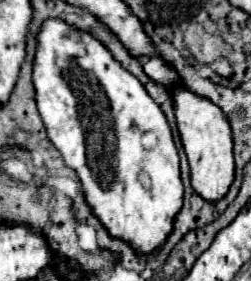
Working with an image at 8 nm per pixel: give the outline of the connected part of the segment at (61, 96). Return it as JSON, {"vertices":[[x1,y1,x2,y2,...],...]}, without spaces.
{"vertices":[[58,18,44,20,36,36,32,84,48,138,64,156,64,162,76,170,92,212,110,234,128,240,140,252,154,252,170,234,172,218,182,206,184,192,178,152,160,106,100,40]]}

